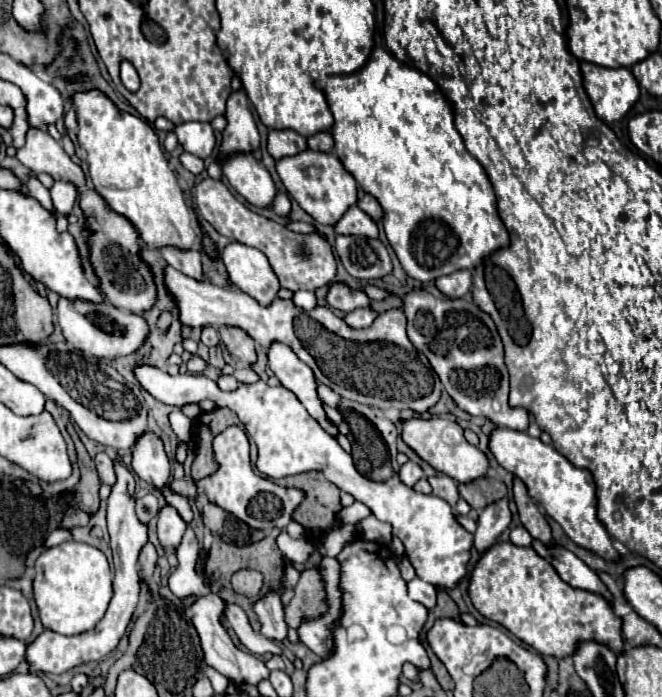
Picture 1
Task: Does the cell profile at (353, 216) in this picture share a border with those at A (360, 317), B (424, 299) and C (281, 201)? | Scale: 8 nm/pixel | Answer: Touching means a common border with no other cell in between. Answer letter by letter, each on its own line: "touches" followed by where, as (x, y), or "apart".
A: apart
B: apart
C: apart

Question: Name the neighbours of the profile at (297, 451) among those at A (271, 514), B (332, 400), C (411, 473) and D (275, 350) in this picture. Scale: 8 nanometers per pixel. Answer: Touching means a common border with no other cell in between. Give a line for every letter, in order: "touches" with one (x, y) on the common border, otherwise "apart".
A: touches (270, 479)
B: apart
C: touches (402, 481)
D: touches (307, 410)

